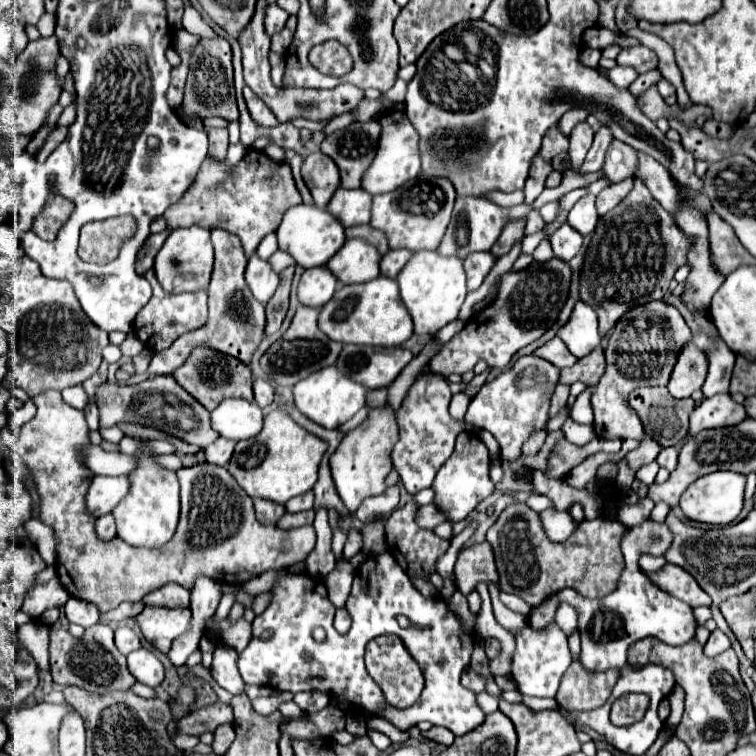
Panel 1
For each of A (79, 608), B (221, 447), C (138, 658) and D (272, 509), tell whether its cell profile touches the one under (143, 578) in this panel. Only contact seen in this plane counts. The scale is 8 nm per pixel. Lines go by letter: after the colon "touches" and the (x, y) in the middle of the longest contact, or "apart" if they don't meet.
A: touches (87, 601)
B: touches (215, 464)
C: apart
D: touches (256, 516)

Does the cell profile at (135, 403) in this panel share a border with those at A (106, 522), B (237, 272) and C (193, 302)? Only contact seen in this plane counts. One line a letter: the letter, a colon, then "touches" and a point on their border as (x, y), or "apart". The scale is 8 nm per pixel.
A: apart
B: touches (160, 374)
C: apart

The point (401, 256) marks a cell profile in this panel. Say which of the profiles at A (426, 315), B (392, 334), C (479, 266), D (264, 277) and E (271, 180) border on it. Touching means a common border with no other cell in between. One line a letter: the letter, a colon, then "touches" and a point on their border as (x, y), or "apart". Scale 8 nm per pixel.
A: touches (405, 265)
B: touches (388, 277)
C: apart
D: apart
E: apart

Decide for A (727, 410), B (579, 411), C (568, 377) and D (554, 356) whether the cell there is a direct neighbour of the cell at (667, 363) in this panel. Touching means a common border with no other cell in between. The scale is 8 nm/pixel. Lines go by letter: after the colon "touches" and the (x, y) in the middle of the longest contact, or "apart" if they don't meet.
A: apart
B: touches (591, 405)
C: touches (605, 365)
D: apart

